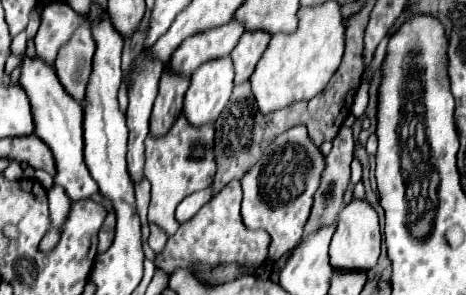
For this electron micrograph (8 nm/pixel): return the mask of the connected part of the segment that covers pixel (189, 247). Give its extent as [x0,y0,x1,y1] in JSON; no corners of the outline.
[154,181,270,275]

